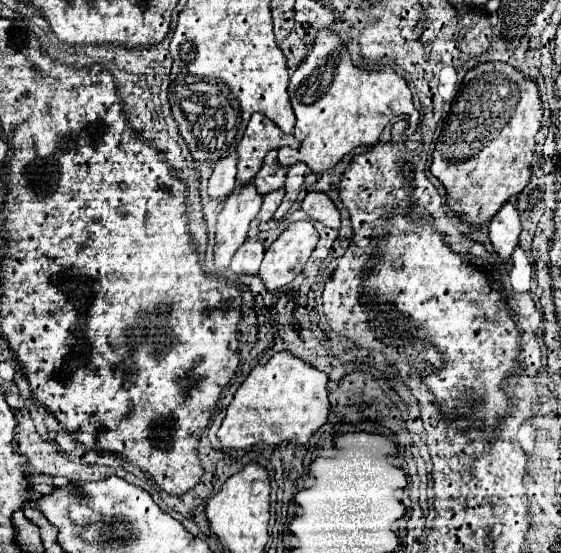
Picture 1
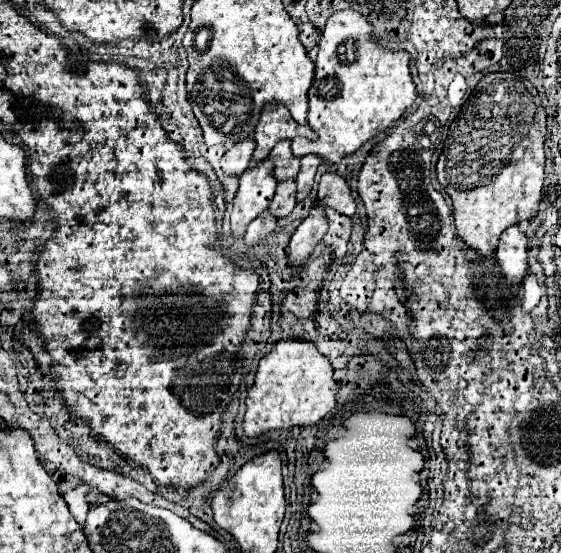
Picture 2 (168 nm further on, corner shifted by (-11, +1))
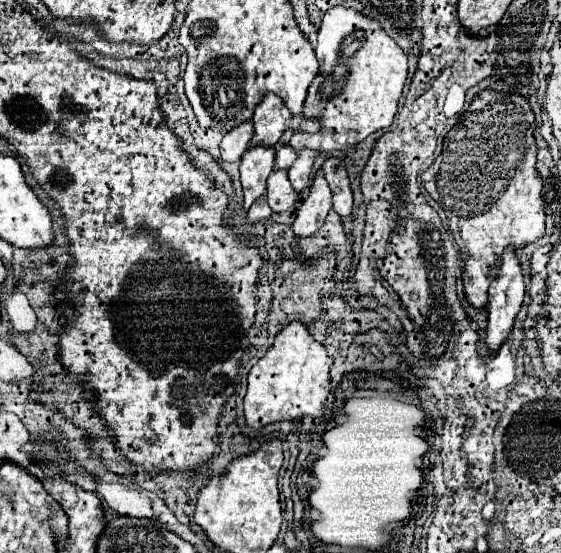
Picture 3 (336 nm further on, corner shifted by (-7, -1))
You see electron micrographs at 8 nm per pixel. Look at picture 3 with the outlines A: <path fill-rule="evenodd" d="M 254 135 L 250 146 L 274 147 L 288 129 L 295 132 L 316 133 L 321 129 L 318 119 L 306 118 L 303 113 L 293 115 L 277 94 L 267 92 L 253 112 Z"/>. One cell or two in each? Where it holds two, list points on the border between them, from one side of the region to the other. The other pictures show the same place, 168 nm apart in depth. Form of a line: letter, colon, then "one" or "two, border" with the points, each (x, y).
A: one

